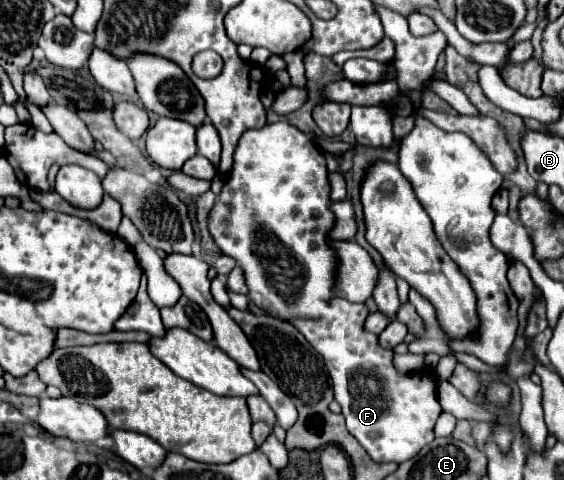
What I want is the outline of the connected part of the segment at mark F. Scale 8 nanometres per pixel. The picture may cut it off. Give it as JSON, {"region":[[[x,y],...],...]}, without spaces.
{"region":[[[332,297],[328,301],[326,315],[320,319],[290,319],[290,323],[308,339],[308,343],[324,357],[326,369],[332,377],[334,399],[342,407],[342,415],[346,417],[348,431],[358,439],[358,443],[366,449],[366,453],[374,461],[396,461],[404,463],[412,459],[422,447],[432,443],[434,439],[434,425],[442,407],[436,399],[436,375],[430,369],[402,375],[394,367],[394,351],[384,349],[378,343],[378,335],[368,333],[364,329],[364,321],[368,317],[366,303],[350,303],[340,297]]]}

